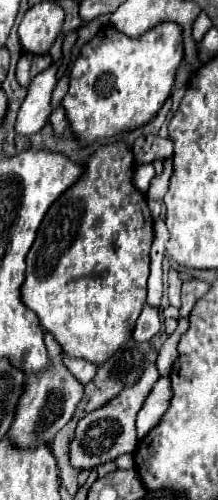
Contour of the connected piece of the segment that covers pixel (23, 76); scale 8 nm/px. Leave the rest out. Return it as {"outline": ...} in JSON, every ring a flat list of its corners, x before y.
{"outline":[[23,53,19,63,17,63,17,79,23,87,29,87,31,79,35,75,39,75,41,71,45,71,47,67,51,67,53,59,51,55,31,55,31,53]]}

